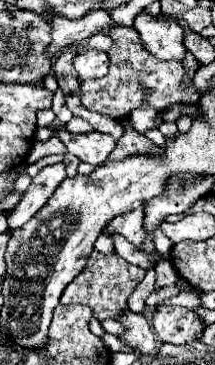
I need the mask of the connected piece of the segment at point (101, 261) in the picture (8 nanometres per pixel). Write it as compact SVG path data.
M93 251L89 261L87 261L87 267L65 287L65 291L61 295L61 303L63 305L77 305L77 303L79 305L89 305L95 311L95 317L99 321L121 319L127 311L129 295L143 281L143 277L145 277L145 271L141 267L125 261L117 253L103 255L99 251Z

